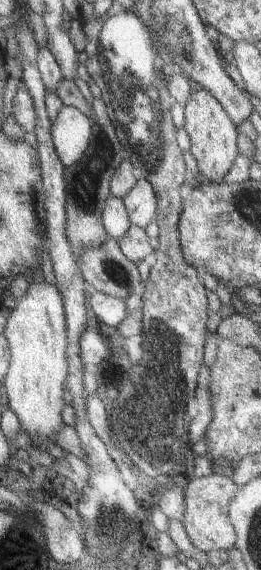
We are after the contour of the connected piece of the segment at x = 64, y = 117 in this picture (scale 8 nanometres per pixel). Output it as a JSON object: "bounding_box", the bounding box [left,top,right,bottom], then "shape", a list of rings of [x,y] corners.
{"bounding_box":[52,105,94,167],"shape":[[[63,105],[52,122],[52,140],[62,164],[69,167],[80,162],[90,146],[94,122],[70,105]]]}

